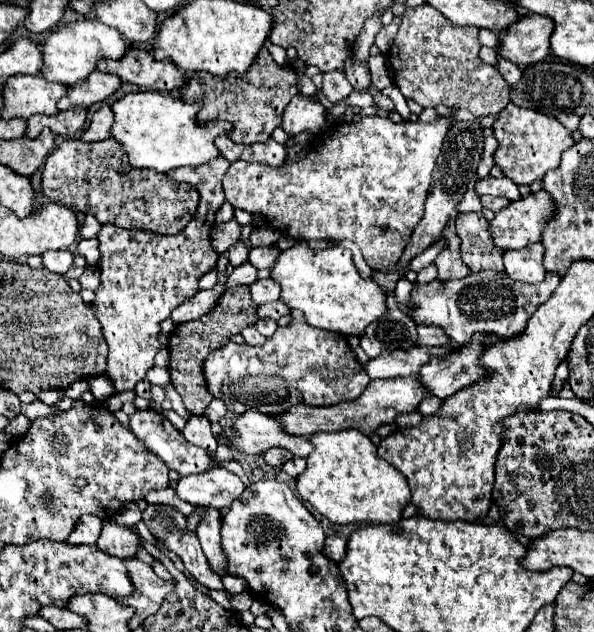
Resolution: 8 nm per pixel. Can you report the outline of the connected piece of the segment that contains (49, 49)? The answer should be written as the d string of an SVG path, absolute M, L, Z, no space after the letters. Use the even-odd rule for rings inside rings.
M79 20L79 22L67 24L67 26L59 26L45 40L41 52L43 52L43 62L45 62L41 76L47 78L49 82L75 86L75 84L79 84L79 80L85 80L97 68L99 60L123 58L127 52L127 44L125 44L123 36L113 28L109 28L97 20Z

